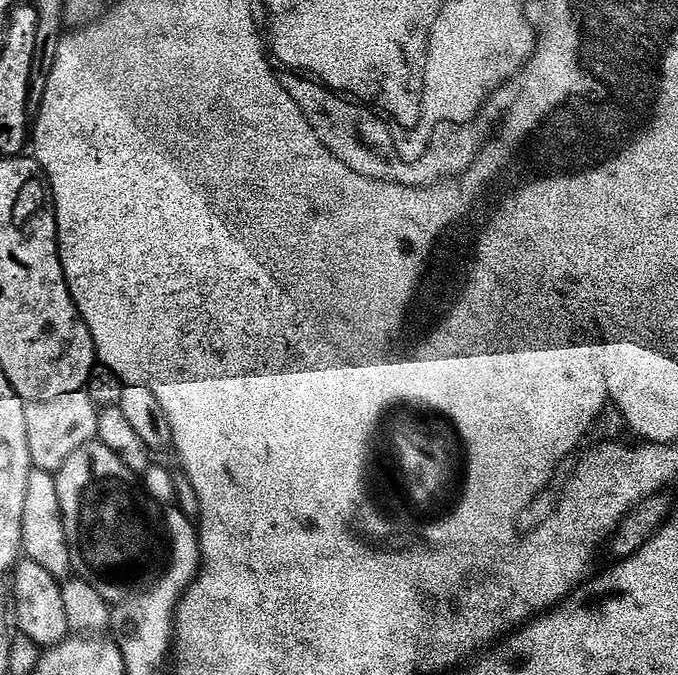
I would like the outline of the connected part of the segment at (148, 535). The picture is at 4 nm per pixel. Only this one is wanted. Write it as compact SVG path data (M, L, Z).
M74 454L55 473L55 478L70 546L72 572L109 606L119 606L149 591L160 579L166 567L166 529L158 519L158 512L156 516L157 505L150 499L138 478L126 480L118 476L98 476L94 464L86 464L84 458L71 458L74 458Z

